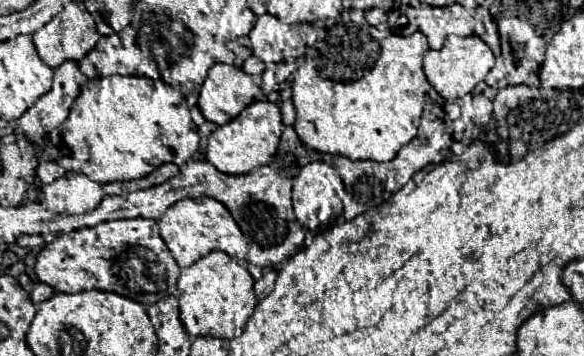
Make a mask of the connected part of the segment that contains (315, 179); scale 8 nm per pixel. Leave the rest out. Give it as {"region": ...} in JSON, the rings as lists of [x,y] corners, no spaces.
{"region":[[[313,160],[307,166],[303,166],[299,170],[299,174],[293,178],[293,194],[291,194],[291,204],[293,204],[293,212],[297,222],[303,228],[315,228],[323,222],[327,222],[331,216],[337,216],[343,212],[343,182],[337,176],[337,172],[327,166],[321,160]]]}

